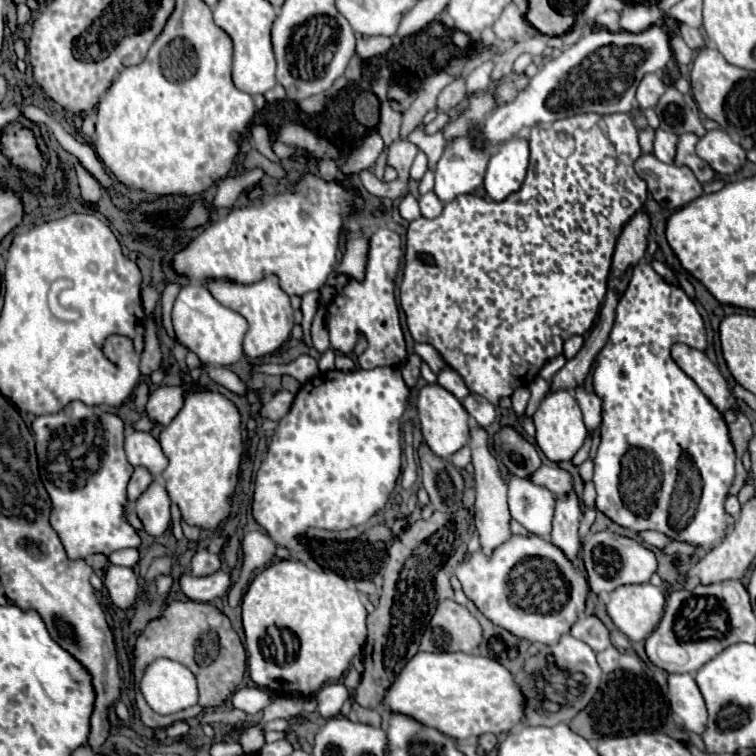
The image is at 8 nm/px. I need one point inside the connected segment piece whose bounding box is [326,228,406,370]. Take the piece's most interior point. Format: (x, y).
(368, 307)

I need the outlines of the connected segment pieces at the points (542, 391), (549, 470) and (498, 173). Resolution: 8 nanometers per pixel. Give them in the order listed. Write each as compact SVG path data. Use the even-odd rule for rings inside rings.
M532 382L532 384L530 384L532 398L530 398L530 402L528 402L526 416L532 416L532 414L538 410L538 406L540 406L542 398L548 394L548 390L550 390L550 382Z
M540 466L528 480L532 480L538 486L544 486L548 490L552 490L554 494L566 494L570 490L574 490L574 482L572 476L562 470L562 468L552 468L552 466Z
M522 136L508 140L496 154L490 156L484 188L494 202L502 202L520 190L528 170L528 156L528 140Z

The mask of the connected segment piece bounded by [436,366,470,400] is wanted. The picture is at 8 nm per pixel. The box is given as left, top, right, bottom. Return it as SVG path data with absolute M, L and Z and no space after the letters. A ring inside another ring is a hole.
M444 366L436 376L438 376L436 382L438 382L442 388L450 390L458 400L462 400L462 398L466 398L466 396L470 394L470 390L466 388L466 384L464 384L464 380L460 378L460 374L458 374L456 370L452 370L450 366Z

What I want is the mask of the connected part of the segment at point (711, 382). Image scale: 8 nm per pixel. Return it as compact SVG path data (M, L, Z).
M674 344L672 358L722 414L728 410L734 410L738 414L738 404L728 388L728 382L704 352L694 350L686 344Z

